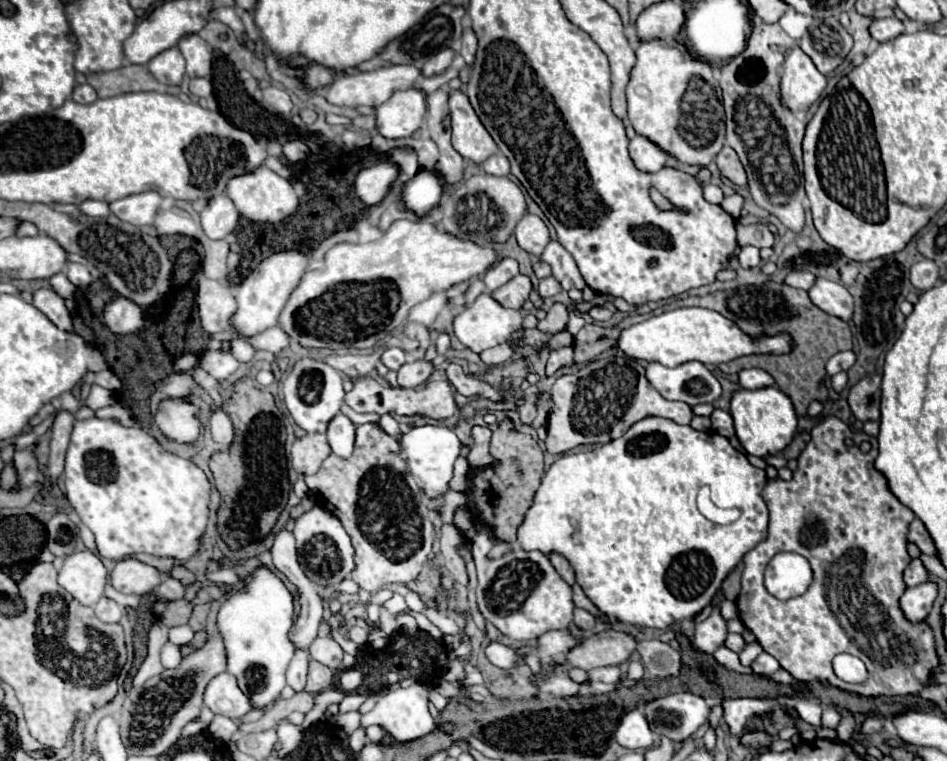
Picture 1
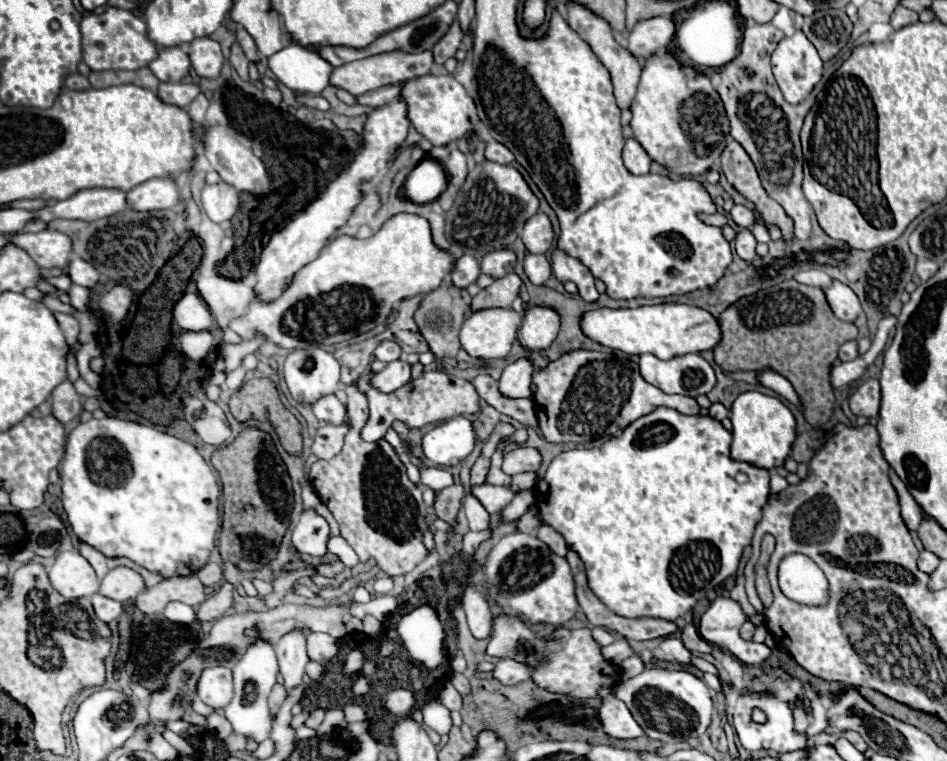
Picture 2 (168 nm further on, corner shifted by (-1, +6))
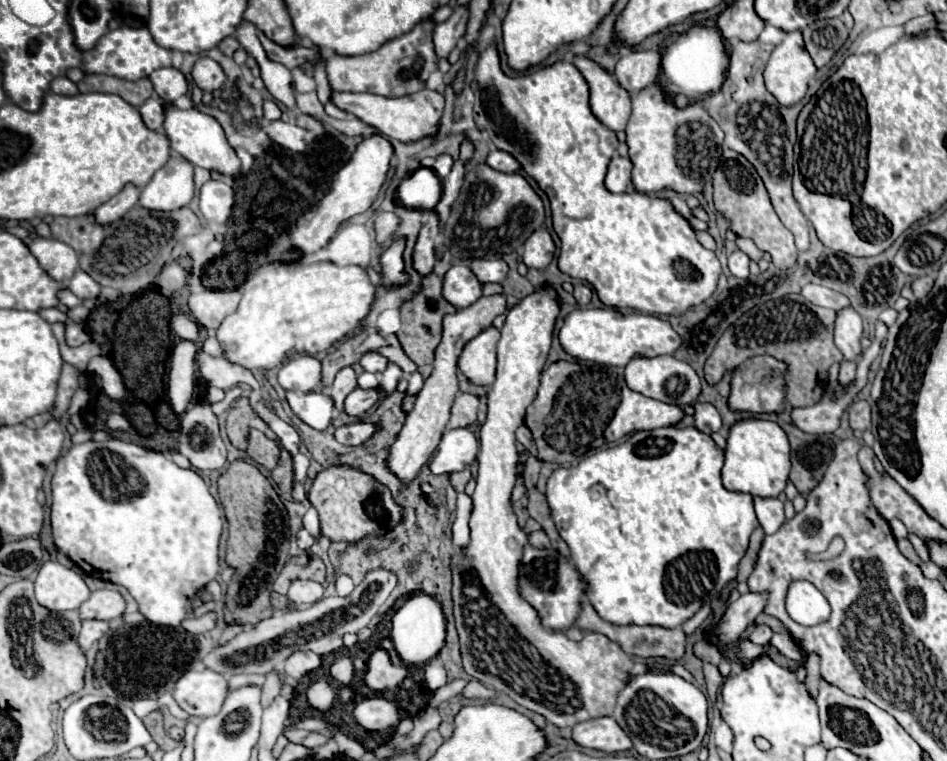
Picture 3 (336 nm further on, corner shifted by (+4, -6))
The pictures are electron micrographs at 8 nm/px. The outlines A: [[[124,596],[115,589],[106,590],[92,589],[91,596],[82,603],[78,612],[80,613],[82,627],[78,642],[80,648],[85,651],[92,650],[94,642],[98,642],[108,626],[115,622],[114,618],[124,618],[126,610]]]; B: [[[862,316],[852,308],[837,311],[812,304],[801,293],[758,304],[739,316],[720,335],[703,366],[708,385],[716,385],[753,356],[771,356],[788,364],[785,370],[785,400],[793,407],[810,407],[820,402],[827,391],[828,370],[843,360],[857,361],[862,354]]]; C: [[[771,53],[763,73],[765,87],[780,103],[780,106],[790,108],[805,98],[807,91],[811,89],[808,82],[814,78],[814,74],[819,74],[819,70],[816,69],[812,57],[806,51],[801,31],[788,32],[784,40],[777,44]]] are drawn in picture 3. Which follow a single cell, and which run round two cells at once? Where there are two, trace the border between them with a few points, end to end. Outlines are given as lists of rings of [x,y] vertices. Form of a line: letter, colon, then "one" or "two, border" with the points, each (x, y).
A: two, border (83, 621), (87, 618), (97, 618), (107, 619), (112, 623)
B: two, border (837, 311), (834, 316), (832, 338), (843, 359)
C: one

